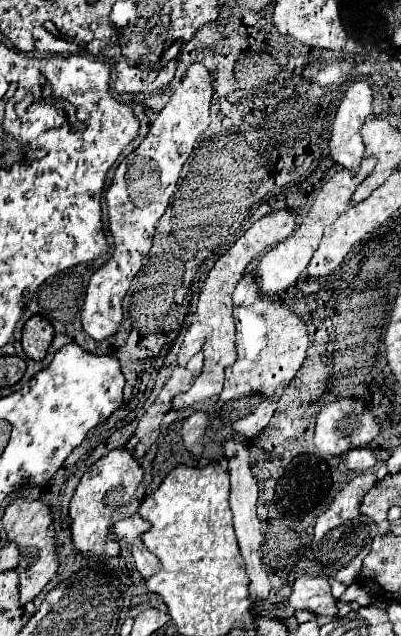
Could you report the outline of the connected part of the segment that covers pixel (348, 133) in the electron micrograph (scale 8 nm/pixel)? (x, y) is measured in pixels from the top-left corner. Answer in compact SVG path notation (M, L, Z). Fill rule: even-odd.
M366 81L350 85L336 109L334 129L330 137L330 157L334 163L354 173L360 169L360 159L364 155L364 143L358 129L370 113L372 91Z

